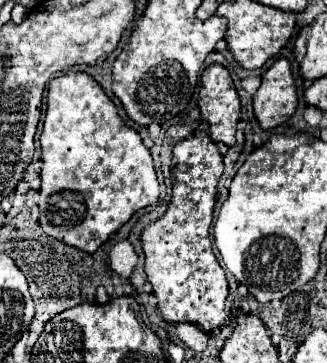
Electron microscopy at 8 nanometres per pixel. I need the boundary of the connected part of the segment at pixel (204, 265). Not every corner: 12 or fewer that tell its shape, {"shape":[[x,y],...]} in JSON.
{"shape":[[208,132],[172,150],[172,200],[142,230],[166,322],[228,324],[210,224],[224,162]]}

